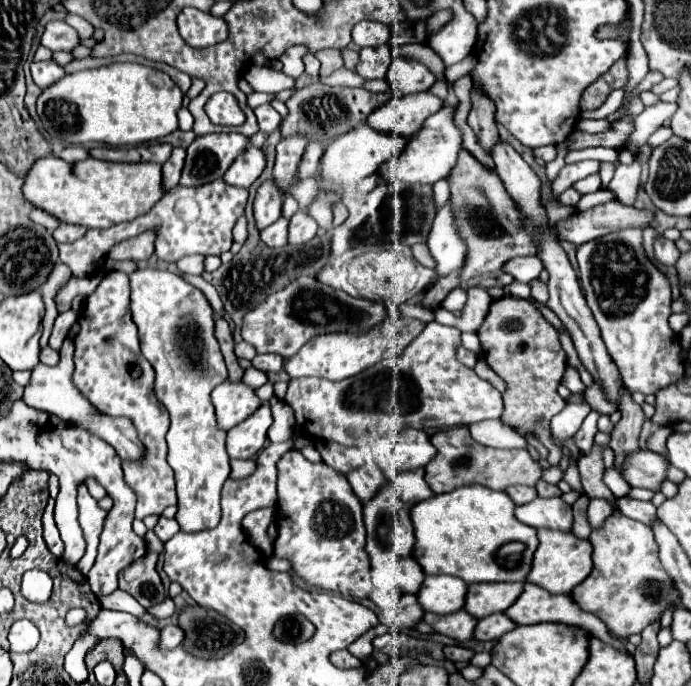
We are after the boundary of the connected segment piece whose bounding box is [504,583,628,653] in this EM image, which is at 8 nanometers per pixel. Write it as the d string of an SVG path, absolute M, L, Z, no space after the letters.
M526 583L522 595L520 595L520 597L514 601L514 605L510 605L504 613L506 613L516 625L536 625L536 623L566 623L566 625L576 625L576 627L582 627L582 629L594 633L594 635L596 635L598 639L602 639L604 643L614 645L618 651L628 653L626 647L624 647L624 643L622 643L618 637L614 637L614 635L606 629L606 625L604 625L596 615L590 615L590 613L582 611L568 595L550 595L548 591L542 591L542 587L534 587L534 585L530 585L530 583Z

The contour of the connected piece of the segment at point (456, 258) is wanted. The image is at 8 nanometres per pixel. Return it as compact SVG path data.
M448 203L436 215L432 231L430 231L428 241L426 241L430 255L436 261L434 283L440 277L446 277L448 273L462 267L462 259L464 259L464 253L466 253L466 245L462 245L452 219L454 219L454 215L452 215L450 203Z

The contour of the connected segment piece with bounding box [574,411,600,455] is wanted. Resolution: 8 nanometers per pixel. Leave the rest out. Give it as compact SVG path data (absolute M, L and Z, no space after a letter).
M590 411L588 417L584 419L582 427L580 427L578 433L574 435L574 443L576 443L576 447L578 447L578 451L580 451L582 455L588 455L590 449L592 449L594 435L596 435L596 431L598 431L598 427L596 427L598 417L600 417L600 415L598 415L596 411Z

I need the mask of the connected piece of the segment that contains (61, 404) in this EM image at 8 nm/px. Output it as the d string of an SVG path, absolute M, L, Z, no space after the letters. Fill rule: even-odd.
M64 339L58 365L48 367L44 363L38 363L38 367L32 369L32 379L26 385L24 397L22 397L24 403L34 407L34 409L52 413L52 415L56 415L64 421L70 421L70 423L98 435L100 439L108 441L122 459L140 459L142 443L138 441L138 435L136 435L134 425L130 423L130 419L106 415L106 413L98 411L94 405L90 405L90 401L86 397L82 397L78 387L72 383L72 375L74 375L74 343L70 339Z

